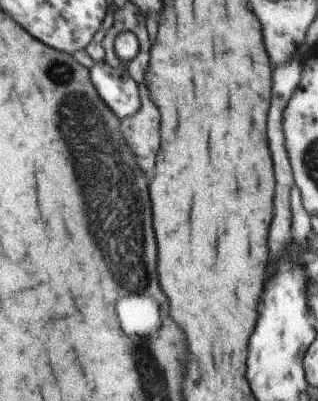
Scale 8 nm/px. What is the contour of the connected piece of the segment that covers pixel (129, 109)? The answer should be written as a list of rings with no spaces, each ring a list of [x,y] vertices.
[[[105,61],[95,62],[89,69],[90,81],[102,101],[120,119],[132,115],[140,109],[140,92],[137,83],[126,68],[112,67]]]

